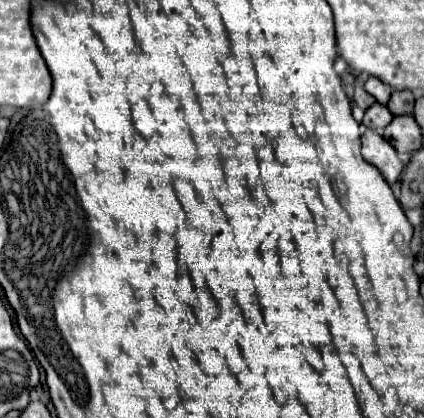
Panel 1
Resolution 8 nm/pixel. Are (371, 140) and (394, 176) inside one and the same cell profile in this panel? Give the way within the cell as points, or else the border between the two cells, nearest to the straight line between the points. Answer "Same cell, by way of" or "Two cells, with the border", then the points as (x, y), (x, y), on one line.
Same cell, by way of (390, 155)

